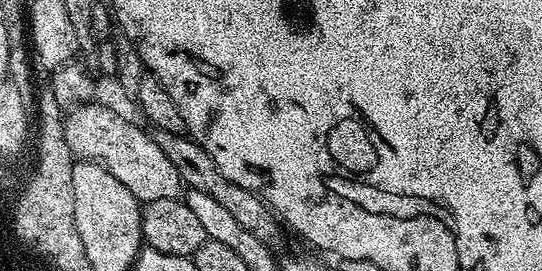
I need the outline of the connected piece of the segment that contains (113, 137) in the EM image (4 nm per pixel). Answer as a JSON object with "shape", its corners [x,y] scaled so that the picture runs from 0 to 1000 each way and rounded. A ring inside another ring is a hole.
{"shape":[[[177,376],[142,384],[120,421],[116,461],[120,520],[133,572],[192,605],[218,668],[242,701],[256,745],[271,753],[284,738],[334,723],[339,679],[330,627],[264,465],[232,446]]]}

